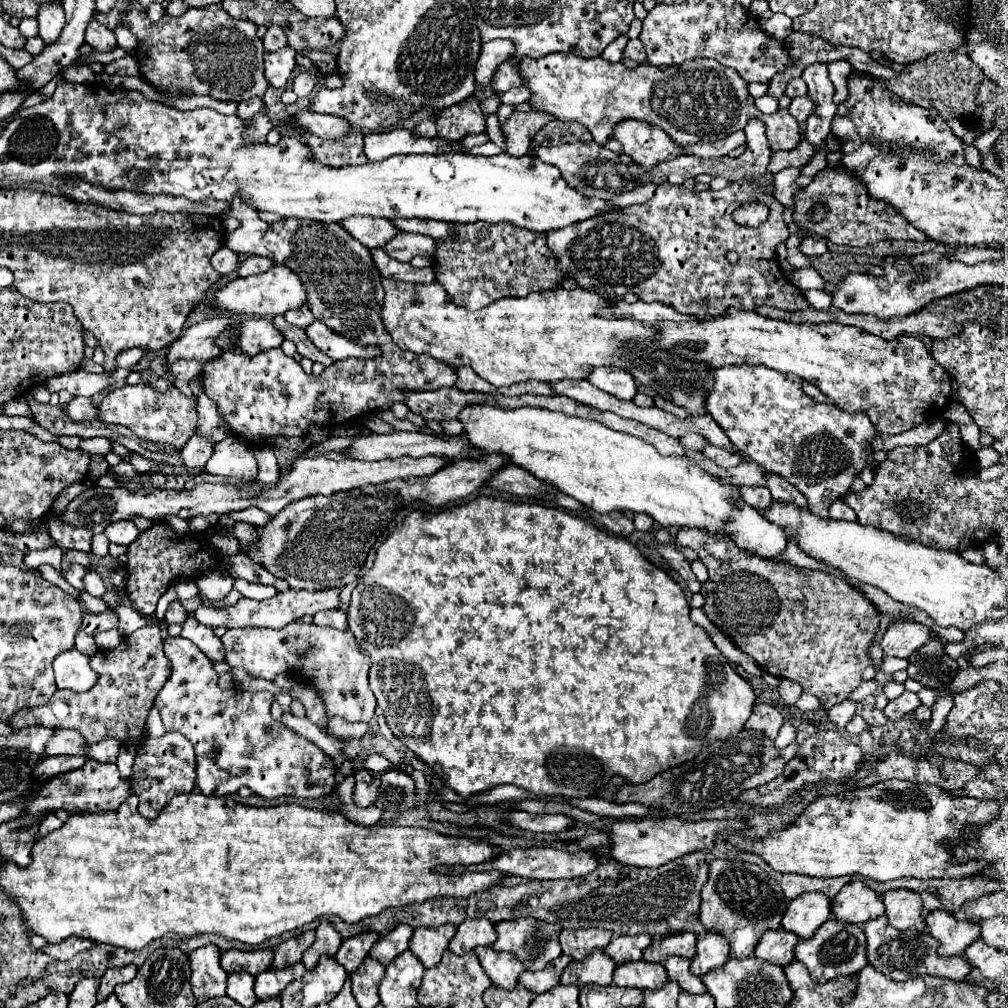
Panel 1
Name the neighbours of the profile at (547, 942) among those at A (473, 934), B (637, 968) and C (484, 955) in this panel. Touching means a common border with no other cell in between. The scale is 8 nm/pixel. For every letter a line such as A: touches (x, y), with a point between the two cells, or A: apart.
A: touches (496, 935)
B: apart
C: touches (513, 953)

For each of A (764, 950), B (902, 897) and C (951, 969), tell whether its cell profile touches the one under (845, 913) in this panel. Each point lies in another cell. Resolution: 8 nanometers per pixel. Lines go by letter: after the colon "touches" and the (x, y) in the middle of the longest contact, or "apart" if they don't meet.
A: apart
B: touches (883, 905)
C: touches (872, 919)

